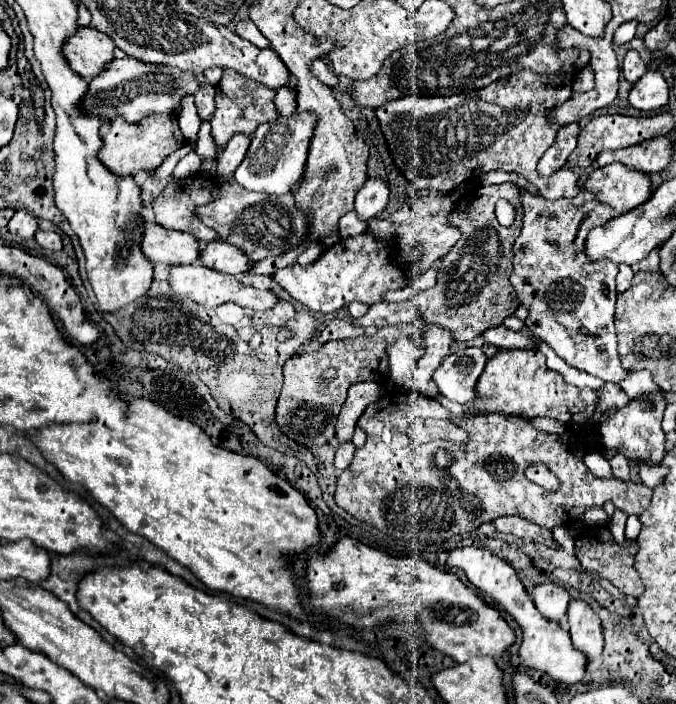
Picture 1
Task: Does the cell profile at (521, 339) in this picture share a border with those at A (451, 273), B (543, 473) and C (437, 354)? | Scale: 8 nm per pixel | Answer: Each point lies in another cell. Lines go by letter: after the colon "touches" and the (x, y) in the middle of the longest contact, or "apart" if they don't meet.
A: touches (491, 327)
B: apart
C: apart

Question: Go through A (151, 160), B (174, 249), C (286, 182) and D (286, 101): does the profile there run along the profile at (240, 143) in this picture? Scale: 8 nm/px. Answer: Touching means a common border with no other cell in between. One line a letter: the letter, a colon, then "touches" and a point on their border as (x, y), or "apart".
A: apart
B: apart
C: touches (243, 158)
D: apart

